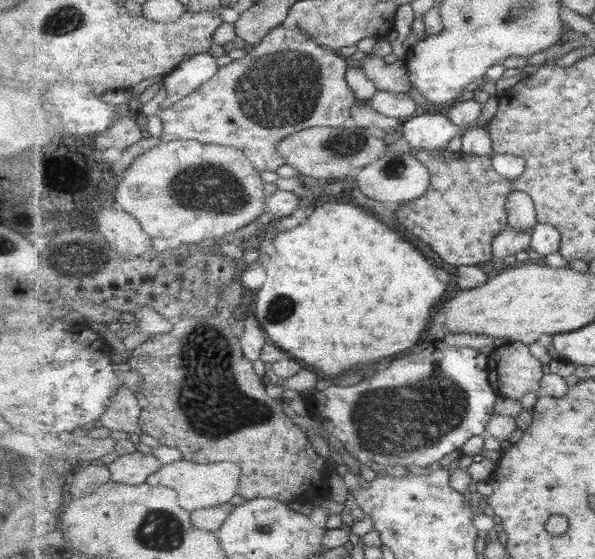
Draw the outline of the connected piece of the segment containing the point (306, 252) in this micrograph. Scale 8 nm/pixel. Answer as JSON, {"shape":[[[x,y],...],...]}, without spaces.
{"shape":[[[323,203],[308,221],[280,232],[271,242],[275,252],[266,259],[267,280],[257,291],[255,316],[270,341],[323,377],[338,379],[342,373],[414,347],[430,323],[434,307],[450,288],[436,277],[436,267],[412,243],[352,203]]]}

